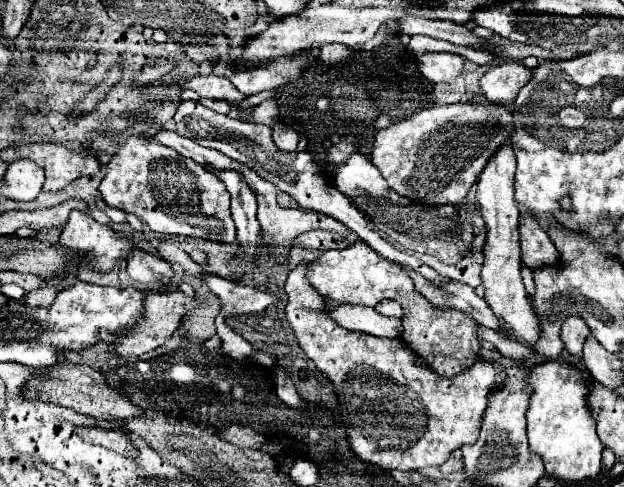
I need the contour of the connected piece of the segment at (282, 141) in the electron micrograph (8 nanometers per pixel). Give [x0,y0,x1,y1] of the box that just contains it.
[273,124,299,152]

